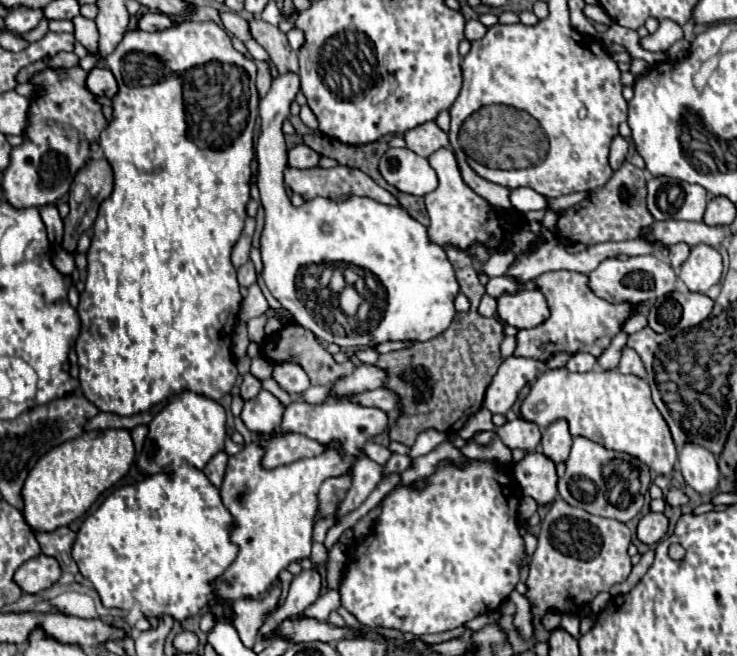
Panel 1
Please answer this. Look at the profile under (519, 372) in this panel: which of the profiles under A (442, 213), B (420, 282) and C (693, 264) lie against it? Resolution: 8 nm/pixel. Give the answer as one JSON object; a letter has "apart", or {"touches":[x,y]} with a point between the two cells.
{"A":"apart","B":"apart","C":"apart"}

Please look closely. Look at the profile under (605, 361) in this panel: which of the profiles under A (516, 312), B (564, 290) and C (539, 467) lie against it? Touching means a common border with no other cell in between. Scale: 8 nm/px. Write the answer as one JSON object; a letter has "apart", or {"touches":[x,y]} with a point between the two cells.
{"A":"apart","B":{"touches":[608,344]},"C":"apart"}

